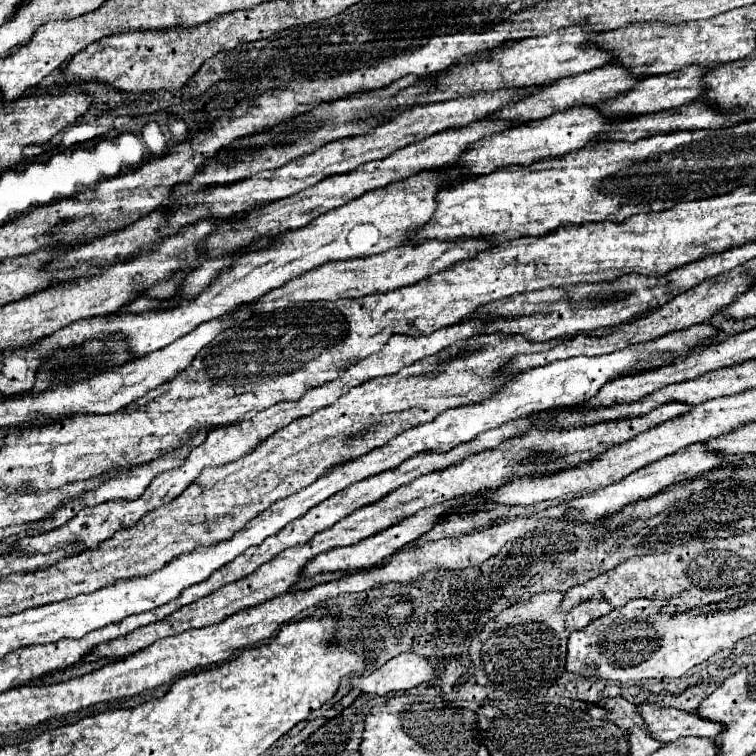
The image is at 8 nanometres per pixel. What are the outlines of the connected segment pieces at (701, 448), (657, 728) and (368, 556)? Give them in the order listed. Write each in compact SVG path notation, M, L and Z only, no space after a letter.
M696 443L696 445L690 445L688 449L680 451L680 453L674 453L674 455L668 455L652 465L646 465L644 469L638 469L636 473L624 477L624 481L620 483L614 483L614 485L608 485L596 493L586 493L586 495L580 495L572 501L568 501L568 505L576 507L576 509L582 509L582 515L580 515L580 521L586 521L586 523L594 523L618 509L622 509L624 505L628 503L634 503L638 499L644 499L644 497L650 497L652 493L658 493L660 489L666 489L668 485L676 483L676 481L690 481L694 477L700 477L716 467L720 467L722 463L726 461L726 455L722 451L714 451L714 449L708 449L704 443Z
M640 705L638 709L648 723L652 737L658 737L662 743L672 743L682 737L716 737L724 731L724 725L702 719L698 713L654 705Z
M444 503L444 505L434 505L432 509L422 509L422 513L416 513L412 517L406 517L402 519L400 523L392 525L390 529L384 529L356 545L350 545L350 547L336 547L336 549L330 549L328 553L320 553L318 557L314 557L312 561L306 563L306 567L302 569L300 573L300 581L302 579L312 579L320 573L350 573L350 571L358 571L358 569L368 569L368 567L374 567L376 563L380 563L382 559L386 559L392 551L404 547L406 543L414 541L416 537L420 537L422 533L426 533L430 527L432 527L432 521L436 521L436 517L444 517L444 513L452 513L452 505Z

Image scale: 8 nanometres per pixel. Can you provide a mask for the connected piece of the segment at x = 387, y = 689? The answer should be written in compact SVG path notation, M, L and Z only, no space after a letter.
M402 653L384 663L368 677L352 677L350 685L352 689L358 689L362 693L384 697L388 693L408 691L434 677L436 673L432 665L424 661L424 657L418 657L416 653Z

